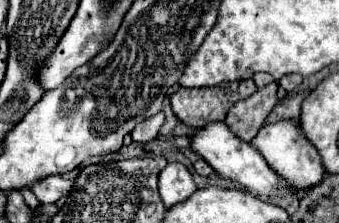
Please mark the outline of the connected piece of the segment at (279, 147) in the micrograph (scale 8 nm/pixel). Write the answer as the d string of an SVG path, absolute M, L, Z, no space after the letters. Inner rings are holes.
M277 121L277 123L265 123L251 145L265 157L265 161L279 173L283 179L287 179L295 189L307 189L317 185L323 179L323 165L321 157L317 155L317 149L307 141L307 137L299 131L299 127L293 121Z

